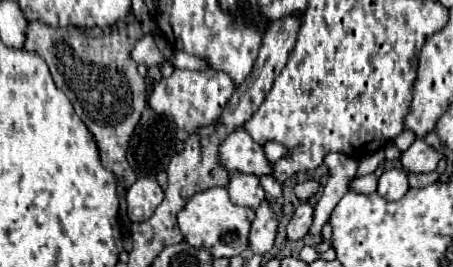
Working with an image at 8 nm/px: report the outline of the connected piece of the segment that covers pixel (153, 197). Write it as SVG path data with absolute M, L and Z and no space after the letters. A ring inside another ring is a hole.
M140 177L126 195L128 201L128 217L130 221L144 221L152 217L154 209L164 199L164 191L160 189L158 181L154 177Z

